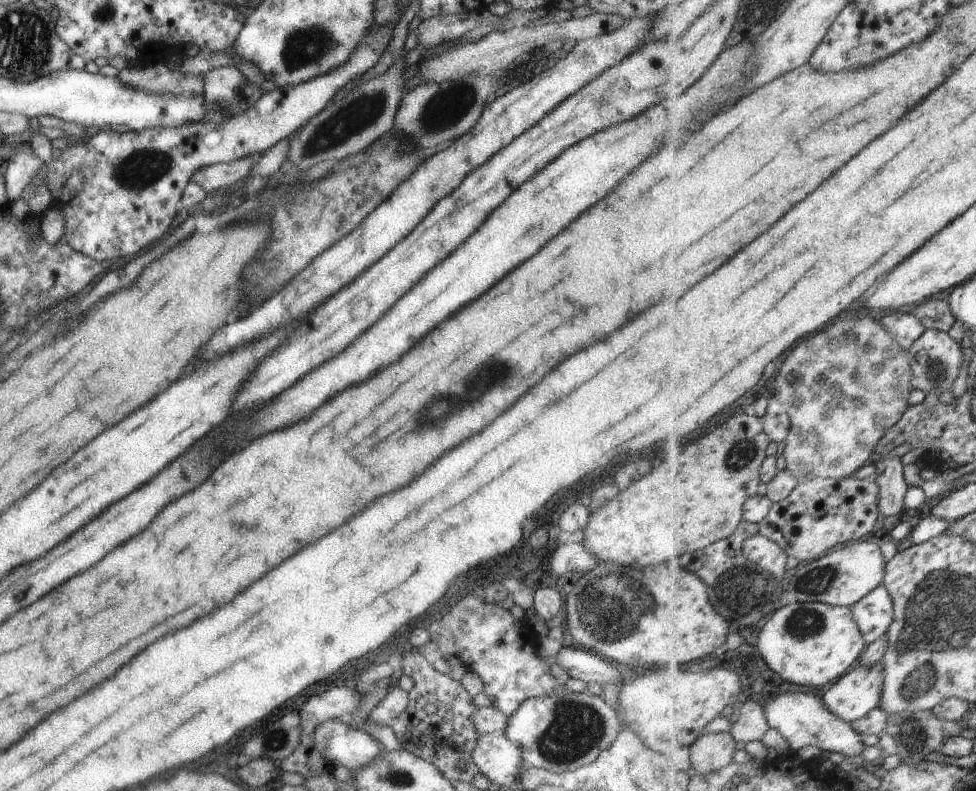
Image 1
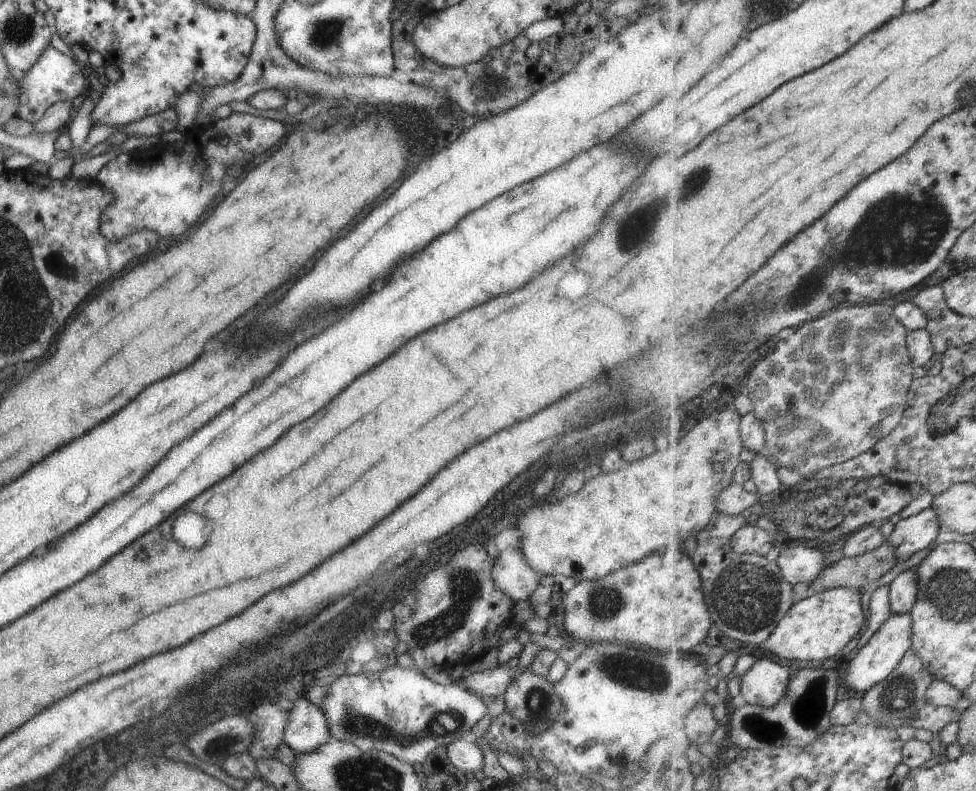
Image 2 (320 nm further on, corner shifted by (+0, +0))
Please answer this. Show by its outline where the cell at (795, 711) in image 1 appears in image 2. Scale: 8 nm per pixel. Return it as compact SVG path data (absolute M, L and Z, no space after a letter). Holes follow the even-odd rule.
M757 659L742 676L741 700L753 706L773 708L787 694L791 670L770 659Z

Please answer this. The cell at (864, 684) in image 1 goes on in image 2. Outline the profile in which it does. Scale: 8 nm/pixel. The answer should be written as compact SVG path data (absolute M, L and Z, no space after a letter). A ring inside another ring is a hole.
M893 613L886 624L875 634L874 639L859 648L853 660L847 662L843 674L843 683L847 688L857 692L867 692L887 680L902 662L906 652L912 649L914 634L914 618L909 613Z

